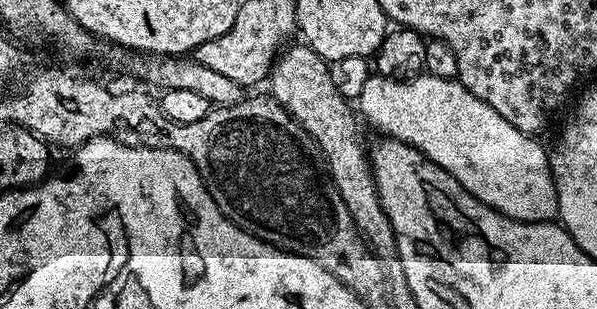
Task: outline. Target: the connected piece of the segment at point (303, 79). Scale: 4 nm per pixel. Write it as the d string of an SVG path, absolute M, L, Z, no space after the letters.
M306 43L298 44L284 48L276 56L269 78L270 96L281 107L285 107L292 119L317 143L327 163L327 170L331 172L333 183L341 199L345 199L345 207L349 207L364 242L375 251L394 250L395 232L381 207L375 176L371 174L369 149L366 144L363 146L363 133L359 130L360 118L353 105L351 110L350 103L335 86L335 81L327 70L330 69L328 62L317 56Z

